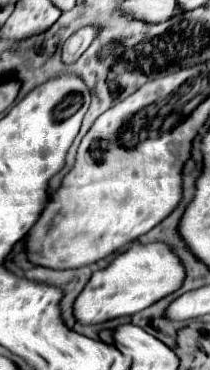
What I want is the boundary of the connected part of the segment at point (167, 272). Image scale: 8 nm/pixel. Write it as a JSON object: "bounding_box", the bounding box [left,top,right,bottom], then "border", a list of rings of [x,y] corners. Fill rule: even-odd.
{"bounding_box":[75,242,185,324],"border":[[[163,242],[133,244],[127,252],[119,254],[111,266],[99,270],[91,276],[89,284],[83,288],[75,300],[75,318],[81,324],[99,324],[119,316],[137,314],[161,298],[173,294],[181,288],[185,278],[185,266],[171,246]]]}

